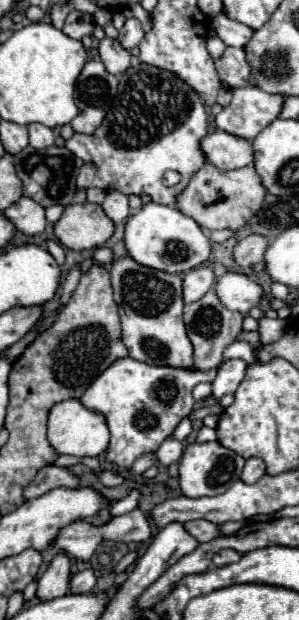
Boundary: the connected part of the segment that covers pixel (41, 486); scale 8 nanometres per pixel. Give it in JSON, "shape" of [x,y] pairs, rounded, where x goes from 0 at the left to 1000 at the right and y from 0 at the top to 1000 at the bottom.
{"shape":[[[154,750],[120,763],[114,776],[80,789],[80,805],[134,802],[134,798],[147,798],[187,785],[247,789],[254,782],[261,782],[261,769],[241,766],[227,756],[207,756],[187,750]]]}

